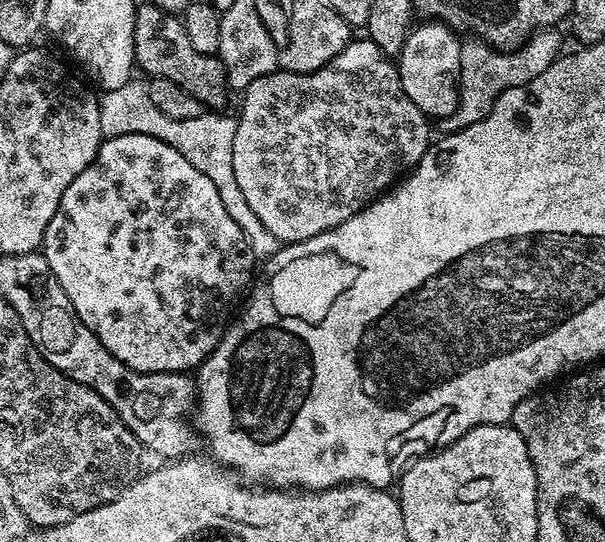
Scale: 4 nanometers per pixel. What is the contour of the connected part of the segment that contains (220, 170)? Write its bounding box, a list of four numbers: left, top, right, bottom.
[99,80,274,248]

